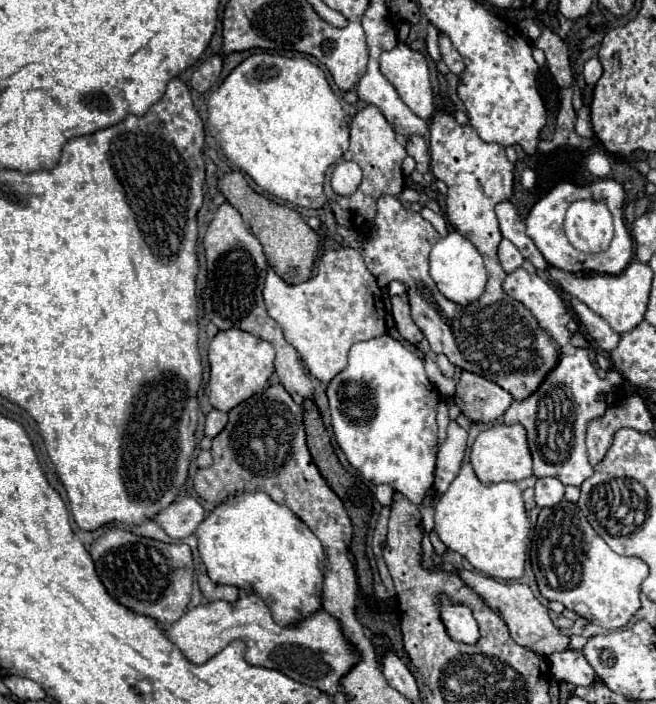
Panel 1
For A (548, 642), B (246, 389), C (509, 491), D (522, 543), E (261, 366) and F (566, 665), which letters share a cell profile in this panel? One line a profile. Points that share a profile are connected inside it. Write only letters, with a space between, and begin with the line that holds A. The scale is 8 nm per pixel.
A
B E
C D
F

